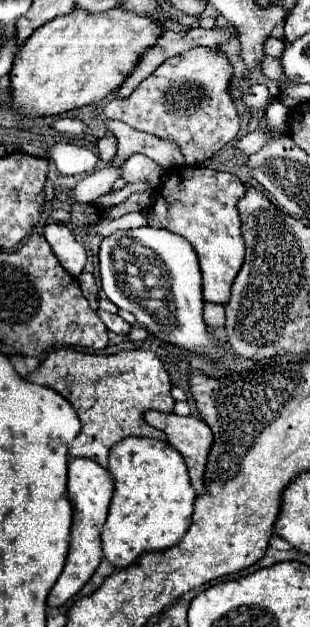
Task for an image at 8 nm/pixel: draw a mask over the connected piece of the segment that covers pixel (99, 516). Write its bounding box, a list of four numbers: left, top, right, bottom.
[48,459,114,607]

